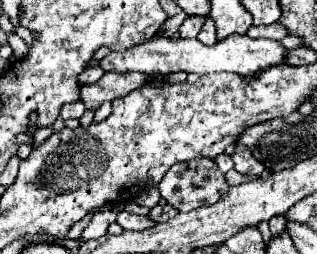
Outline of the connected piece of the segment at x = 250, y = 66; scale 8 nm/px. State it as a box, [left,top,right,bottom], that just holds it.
[101,35,285,77]

